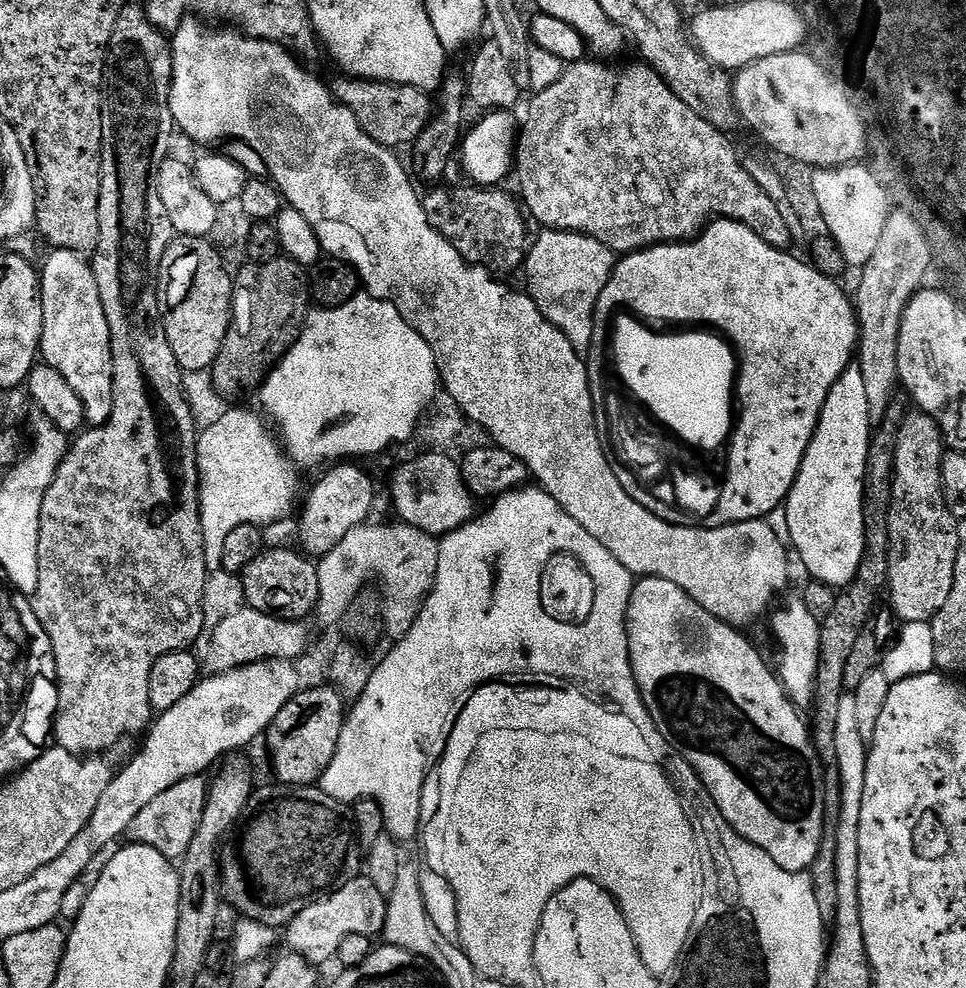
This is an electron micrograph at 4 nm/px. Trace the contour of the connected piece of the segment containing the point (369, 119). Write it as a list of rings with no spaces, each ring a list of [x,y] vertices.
[[[340,78],[334,84],[334,95],[339,103],[353,112],[366,134],[374,138],[384,148],[400,150],[400,147],[416,143],[434,119],[434,100],[427,91],[406,86],[405,84],[387,84],[381,80],[358,80]]]

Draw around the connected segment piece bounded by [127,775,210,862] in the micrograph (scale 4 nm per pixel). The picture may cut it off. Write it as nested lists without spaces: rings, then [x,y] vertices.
[[[191,776],[178,786],[170,786],[166,794],[158,794],[154,802],[149,802],[142,809],[142,814],[134,818],[134,822],[128,827],[127,835],[133,844],[145,844],[166,859],[179,862],[186,854],[190,842],[194,842],[194,834],[198,830],[198,822],[202,822],[202,810],[208,801],[209,781],[201,776]]]

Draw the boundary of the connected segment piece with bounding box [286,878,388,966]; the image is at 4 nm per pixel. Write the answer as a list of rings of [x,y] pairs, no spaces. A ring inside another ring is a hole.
[[[353,878],[335,892],[329,892],[327,896],[306,906],[302,914],[298,914],[287,924],[288,944],[292,947],[289,949],[313,966],[321,966],[320,964],[335,957],[338,946],[348,935],[366,934],[373,938],[379,937],[384,931],[387,913],[388,901],[382,894],[378,894],[374,882],[366,878]]]

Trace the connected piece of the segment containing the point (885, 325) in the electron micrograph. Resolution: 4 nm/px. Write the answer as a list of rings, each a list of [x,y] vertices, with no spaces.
[[[901,208],[891,211],[886,227],[882,230],[881,241],[874,250],[870,261],[861,269],[858,292],[854,294],[857,320],[860,323],[860,341],[857,344],[856,366],[862,370],[865,379],[866,398],[870,401],[870,412],[874,420],[879,420],[885,414],[891,400],[898,390],[899,376],[897,374],[898,334],[901,333],[901,320],[905,307],[921,288],[929,270],[933,267],[934,259],[927,240],[926,231],[919,226],[912,216]]]

